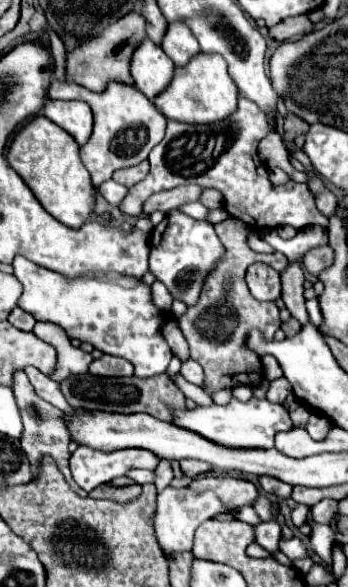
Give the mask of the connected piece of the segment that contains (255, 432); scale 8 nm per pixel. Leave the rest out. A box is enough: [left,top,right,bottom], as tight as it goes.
[171,396,293,448]

